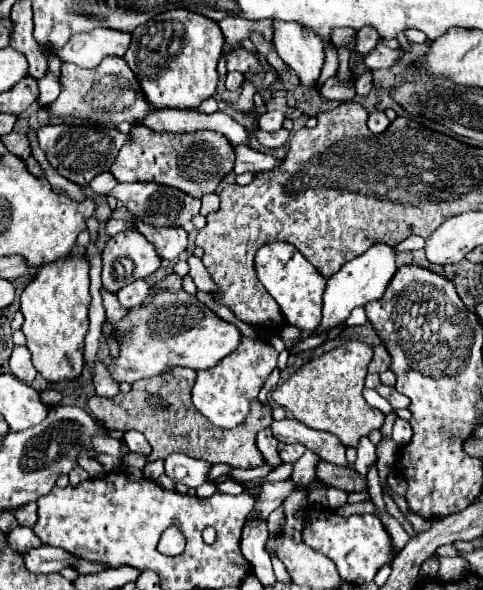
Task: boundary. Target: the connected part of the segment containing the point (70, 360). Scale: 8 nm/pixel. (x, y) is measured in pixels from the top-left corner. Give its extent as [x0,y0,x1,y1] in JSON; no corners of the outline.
[20,256,92,384]

